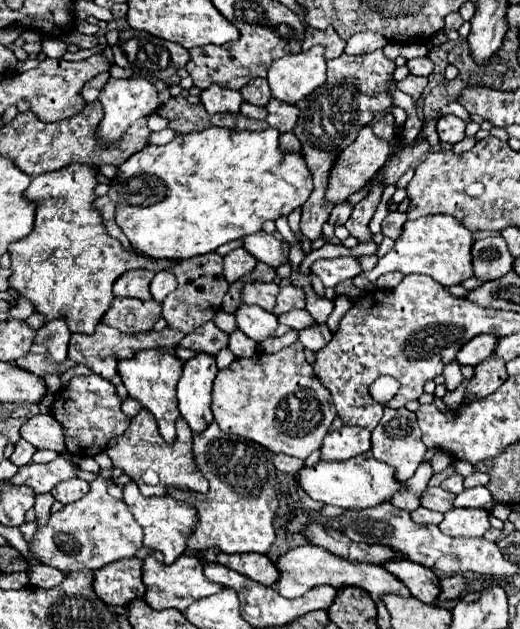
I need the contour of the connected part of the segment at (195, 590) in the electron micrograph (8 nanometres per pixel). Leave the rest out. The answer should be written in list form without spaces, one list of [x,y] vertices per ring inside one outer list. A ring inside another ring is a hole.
[[[154,552],[144,558],[144,586],[146,586],[144,600],[154,610],[164,610],[164,608],[186,610],[186,606],[190,606],[194,600],[216,594],[222,590],[220,584],[206,580],[204,570],[202,570],[202,562],[196,556],[182,554],[174,564],[166,566]]]

